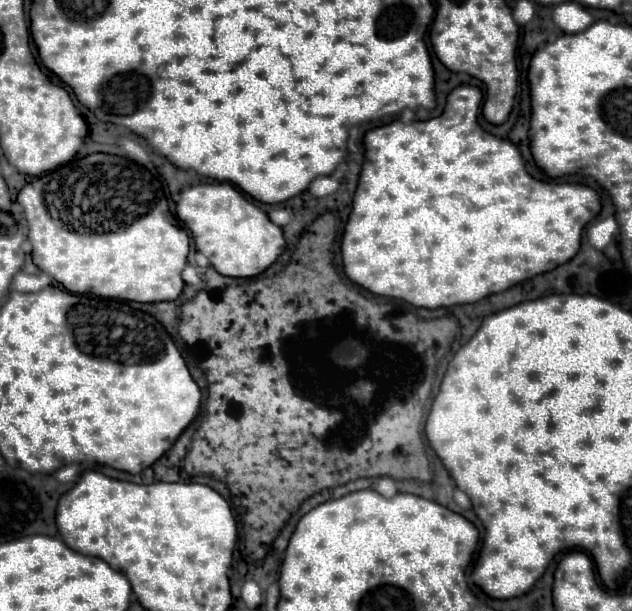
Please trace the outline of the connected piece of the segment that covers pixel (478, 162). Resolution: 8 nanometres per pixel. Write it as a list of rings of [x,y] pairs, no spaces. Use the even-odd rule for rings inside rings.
[[[458,86],[448,94],[448,102],[446,102],[442,116],[426,120],[426,122],[412,122],[412,124],[404,124],[404,122],[396,120],[388,126],[374,128],[364,136],[366,160],[364,160],[360,182],[358,182],[358,188],[354,194],[352,212],[350,212],[350,218],[348,218],[348,224],[344,228],[344,236],[342,236],[344,272],[352,282],[370,290],[372,294],[400,298],[400,300],[406,300],[406,302],[418,306],[418,308],[442,308],[442,306],[478,302],[484,296],[508,290],[510,286],[514,286],[522,280],[528,280],[536,274],[548,272],[560,264],[566,264],[578,252],[584,226],[592,218],[596,218],[602,210],[598,192],[590,186],[584,186],[584,184],[544,182],[544,180],[538,180],[532,174],[528,174],[526,162],[524,162],[518,146],[506,138],[496,138],[494,134],[486,132],[478,124],[480,106],[482,106],[482,90],[480,88]]]

